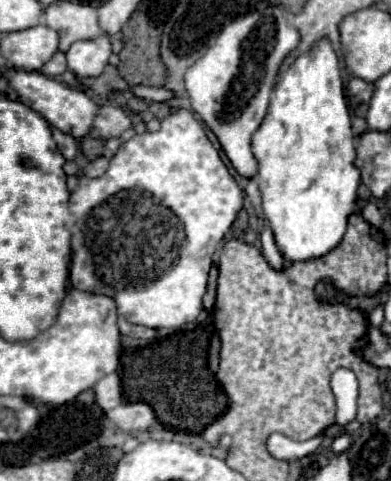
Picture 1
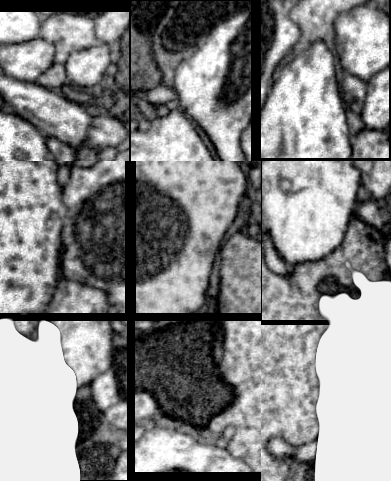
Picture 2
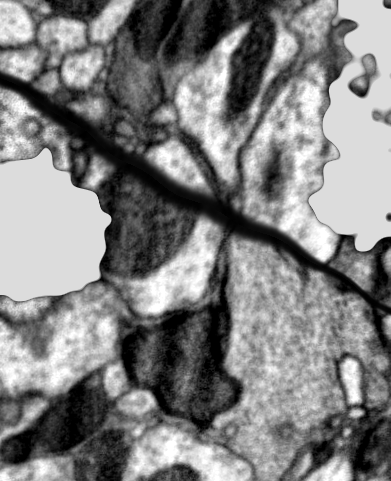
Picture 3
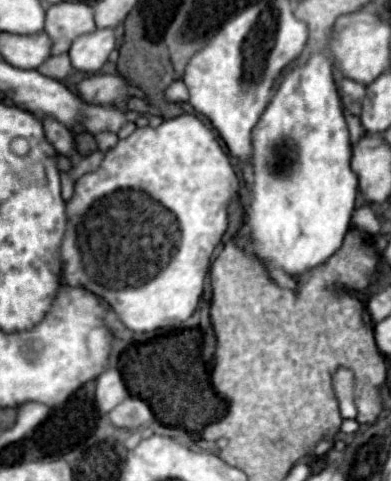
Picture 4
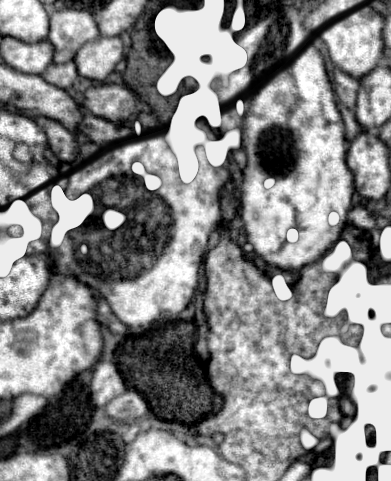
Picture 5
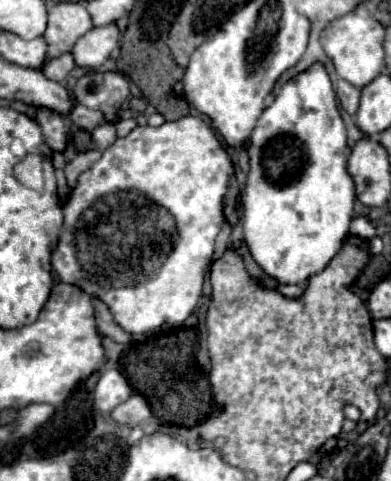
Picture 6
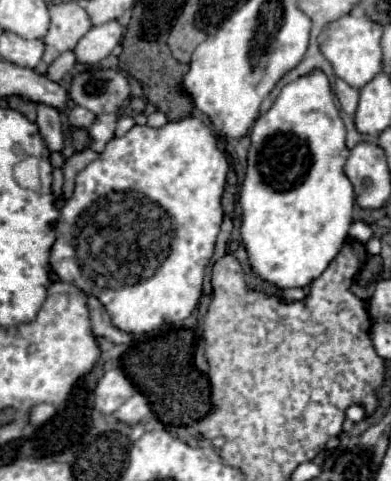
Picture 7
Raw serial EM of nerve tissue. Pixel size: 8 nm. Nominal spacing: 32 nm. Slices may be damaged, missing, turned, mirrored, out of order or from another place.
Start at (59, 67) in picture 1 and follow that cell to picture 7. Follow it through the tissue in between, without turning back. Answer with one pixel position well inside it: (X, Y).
(57, 71)

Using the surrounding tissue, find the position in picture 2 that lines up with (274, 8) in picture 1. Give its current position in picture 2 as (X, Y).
(271, 5)

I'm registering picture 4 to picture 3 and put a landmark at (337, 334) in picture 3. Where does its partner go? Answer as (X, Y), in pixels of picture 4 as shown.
(331, 344)

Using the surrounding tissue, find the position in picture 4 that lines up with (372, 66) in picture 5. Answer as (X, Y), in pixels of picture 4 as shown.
(376, 74)

